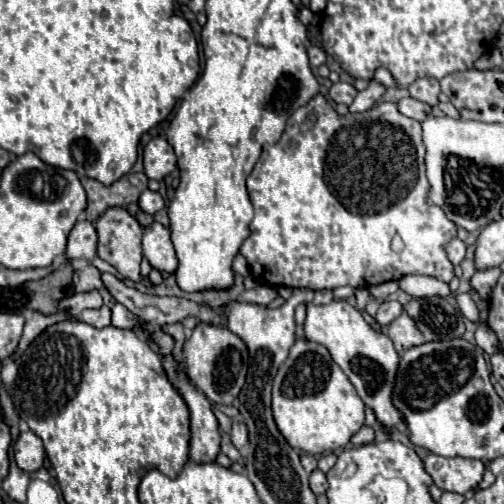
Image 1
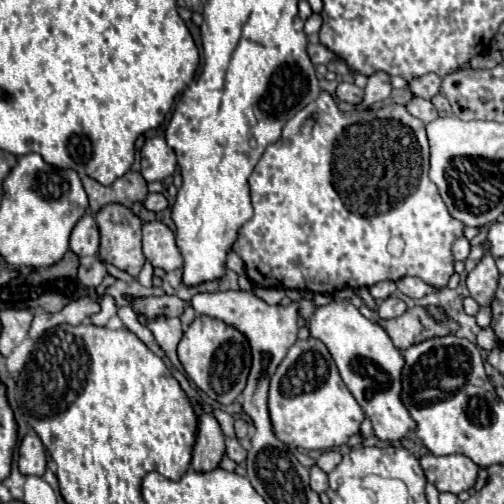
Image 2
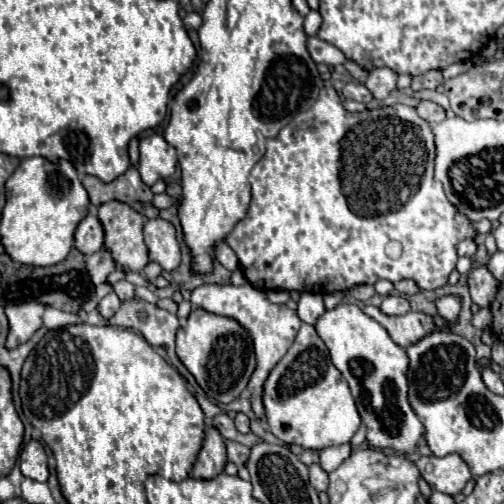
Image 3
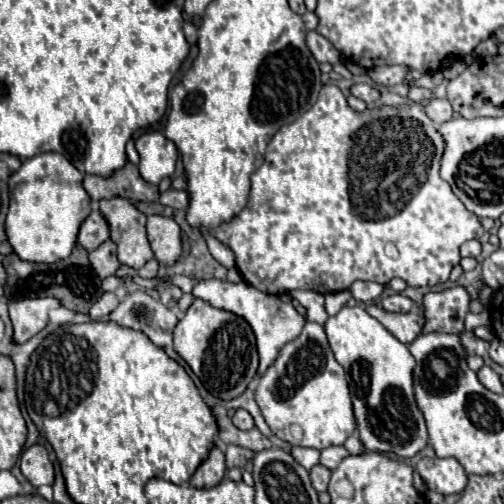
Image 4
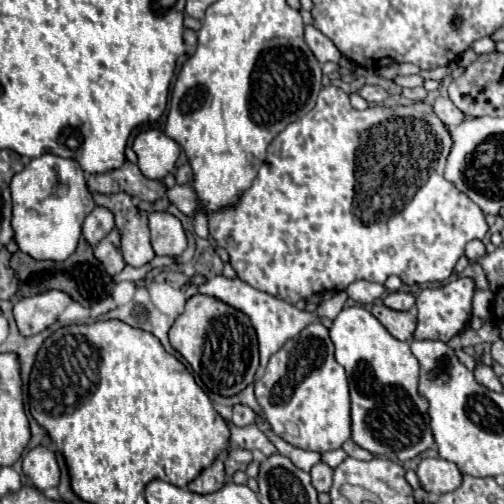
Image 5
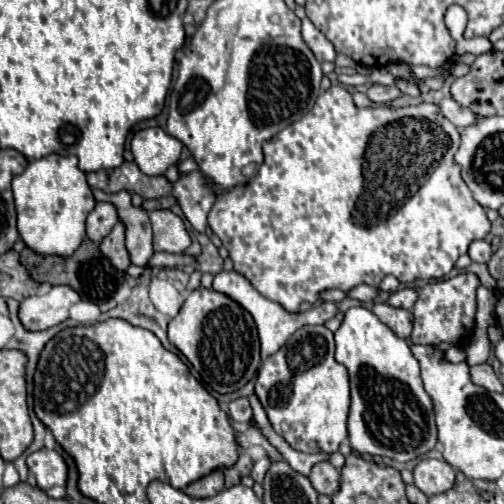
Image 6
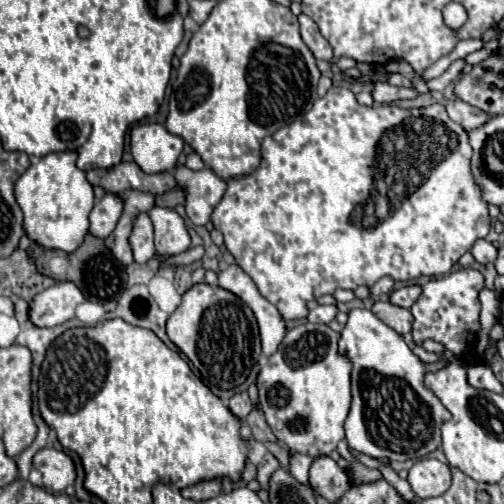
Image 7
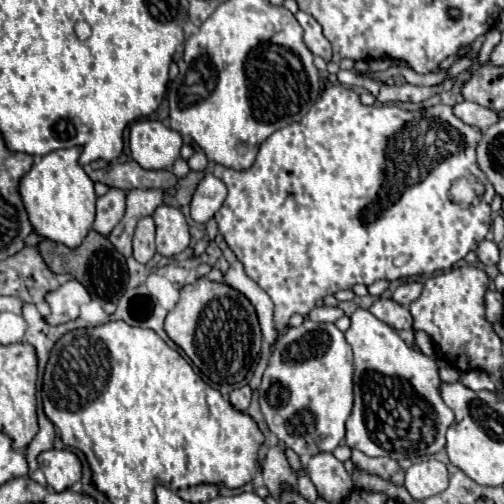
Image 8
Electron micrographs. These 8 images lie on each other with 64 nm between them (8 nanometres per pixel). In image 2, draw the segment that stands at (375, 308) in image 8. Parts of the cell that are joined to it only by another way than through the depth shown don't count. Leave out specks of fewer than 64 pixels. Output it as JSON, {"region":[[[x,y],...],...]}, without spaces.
{"region":[[[362,306],[360,312],[370,318],[376,320],[380,326],[384,326],[384,330],[388,332],[388,336],[392,338],[394,346],[398,350],[406,350],[412,344],[418,344],[422,340],[434,338],[434,336],[446,336],[456,332],[456,324],[444,316],[444,312],[436,306],[416,306],[406,310],[402,316],[392,318],[392,320],[382,320],[372,308]]]}

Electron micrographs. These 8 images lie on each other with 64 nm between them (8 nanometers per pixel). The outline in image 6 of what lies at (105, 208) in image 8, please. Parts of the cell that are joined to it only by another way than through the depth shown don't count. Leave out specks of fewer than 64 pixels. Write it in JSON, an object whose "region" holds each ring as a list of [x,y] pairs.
{"region":[[[96,202],[94,210],[88,214],[88,220],[86,220],[88,238],[92,242],[100,244],[100,240],[110,234],[110,230],[114,228],[116,222],[118,222],[116,206],[110,202]]]}

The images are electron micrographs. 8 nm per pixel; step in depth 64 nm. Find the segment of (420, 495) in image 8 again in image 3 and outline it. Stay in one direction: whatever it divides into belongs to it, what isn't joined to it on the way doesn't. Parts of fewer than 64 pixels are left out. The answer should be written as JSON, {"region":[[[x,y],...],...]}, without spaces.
{"region":[[[450,454],[444,458],[422,456],[416,462],[416,466],[418,466],[422,478],[430,484],[430,488],[434,488],[436,492],[442,492],[442,494],[456,496],[472,480],[472,474],[470,474],[466,462],[456,454]]]}

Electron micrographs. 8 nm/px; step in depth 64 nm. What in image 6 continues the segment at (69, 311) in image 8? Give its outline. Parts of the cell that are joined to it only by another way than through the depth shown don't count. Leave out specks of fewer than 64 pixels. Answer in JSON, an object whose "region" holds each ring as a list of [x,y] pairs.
{"region":[[[52,286],[44,294],[26,298],[20,304],[20,320],[28,330],[46,330],[68,318],[68,310],[80,300],[68,286]]]}

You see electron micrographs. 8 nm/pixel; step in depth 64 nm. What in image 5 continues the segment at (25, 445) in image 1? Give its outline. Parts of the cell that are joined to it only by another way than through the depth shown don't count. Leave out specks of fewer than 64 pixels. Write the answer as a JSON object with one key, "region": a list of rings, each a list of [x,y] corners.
{"region":[[[36,446],[24,456],[24,472],[38,490],[48,490],[60,482],[60,466],[56,454],[46,446]]]}

